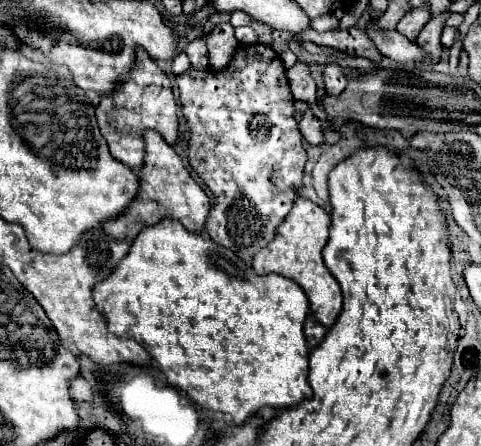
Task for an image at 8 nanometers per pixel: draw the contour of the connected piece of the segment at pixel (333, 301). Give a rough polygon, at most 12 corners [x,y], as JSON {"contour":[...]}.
{"contour":[[297,198],[275,240],[253,258],[257,274],[297,282],[325,328],[343,306],[321,258],[329,214]]}

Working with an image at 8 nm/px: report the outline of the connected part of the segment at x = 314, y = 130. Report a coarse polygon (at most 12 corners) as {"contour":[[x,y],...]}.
{"contour":[[303,118],[299,128],[307,142],[323,144],[321,122]]}

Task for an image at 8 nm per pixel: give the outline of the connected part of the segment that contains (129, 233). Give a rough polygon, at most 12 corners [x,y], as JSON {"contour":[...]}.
{"contour":[[145,132],[143,188],[127,216],[103,224],[135,240],[163,218],[205,232],[211,200],[179,154]]}

